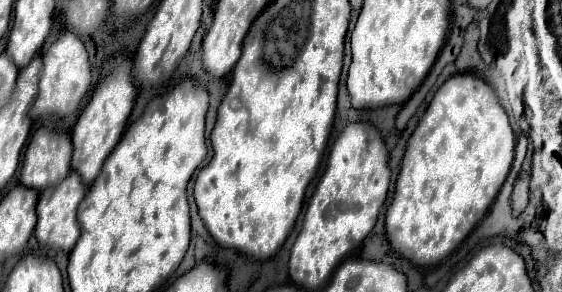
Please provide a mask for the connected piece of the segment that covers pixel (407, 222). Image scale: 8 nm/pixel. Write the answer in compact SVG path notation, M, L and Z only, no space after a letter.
M471 73L449 77L435 93L415 133L407 141L395 195L387 207L385 239L389 251L415 265L441 263L485 217L513 163L515 135L495 89Z

